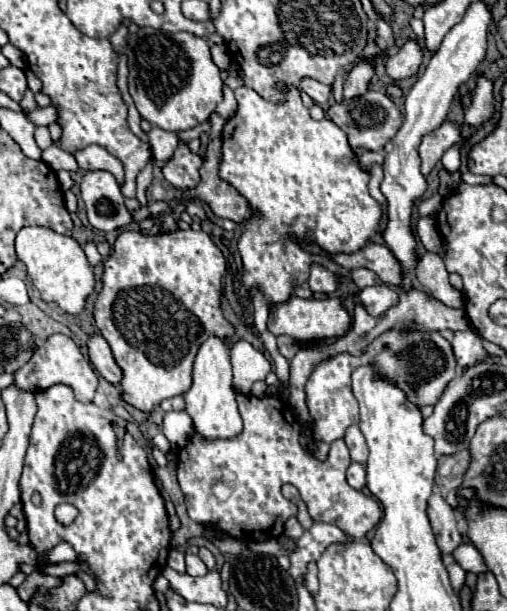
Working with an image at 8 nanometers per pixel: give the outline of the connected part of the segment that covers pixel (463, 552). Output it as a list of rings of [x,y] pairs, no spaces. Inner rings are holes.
[[[461,543],[455,551],[453,551],[453,559],[471,573],[483,573],[487,571],[487,565],[481,557],[481,553],[471,545],[471,543]]]

